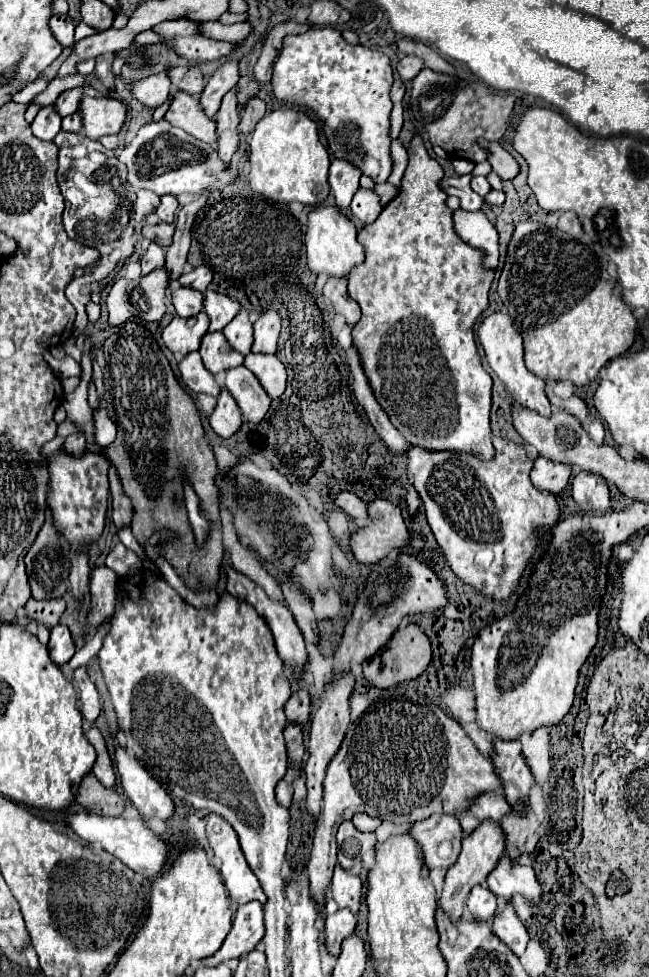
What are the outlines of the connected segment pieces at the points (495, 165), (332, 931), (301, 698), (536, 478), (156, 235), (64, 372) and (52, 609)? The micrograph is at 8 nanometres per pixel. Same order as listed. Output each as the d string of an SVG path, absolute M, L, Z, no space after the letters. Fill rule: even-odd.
M478 140L482 150L486 152L486 160L490 162L492 170L502 178L502 180L512 180L518 174L518 162L498 144L498 142L488 142L488 140Z
M336 910L326 916L326 948L332 956L340 954L340 944L348 938L356 928L356 916L350 910Z
M298 690L292 694L292 698L286 702L284 712L288 720L292 722L306 722L310 718L310 696L306 690Z
M536 458L534 468L530 472L532 484L538 490L548 490L552 494L558 494L564 490L572 476L572 466L562 462L552 462L548 458Z
M160 222L160 224L154 224L154 226L144 226L142 236L160 244L160 246L170 246L172 236L174 236L174 224Z
M46 351L44 353L44 359L61 378L75 377L80 374L80 366L70 356L66 356L63 359L56 359L53 358L50 351Z
M30 598L28 604L26 604L26 616L38 624L44 624L48 628L56 626L60 622L60 616L64 614L64 600L62 598L56 598L56 600L34 600Z

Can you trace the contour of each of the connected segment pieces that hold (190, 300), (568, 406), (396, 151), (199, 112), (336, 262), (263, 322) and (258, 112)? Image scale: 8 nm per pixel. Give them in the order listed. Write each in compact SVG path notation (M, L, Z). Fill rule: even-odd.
M176 286L172 290L172 304L176 308L176 314L182 318L190 318L202 310L204 294L186 286Z
M546 380L546 396L548 396L548 400L550 400L550 404L552 404L552 406L556 406L556 408L560 408L560 410L570 412L570 414L572 414L572 416L576 416L582 424L586 422L588 408L586 408L586 404L584 404L584 400L582 400L582 398L578 398L578 396L572 396L572 398L568 398L568 400L560 400L560 398L556 398L556 396L554 396L554 392L552 392L552 382L550 382L550 380Z
M394 140L394 142L392 142L392 146L390 146L390 156L392 156L394 166L392 166L392 174L390 174L388 182L392 182L392 184L398 188L400 180L402 180L400 176L402 176L402 172L406 170L406 162L408 162L408 152L406 152L406 148L402 146L400 140Z
M176 92L170 110L164 116L172 126L178 126L202 142L216 144L216 120L206 118L196 96L186 92Z
M318 204L310 210L304 244L306 244L306 252L308 252L308 268L314 274L328 272L330 276L342 278L342 276L348 276L350 270L364 260L364 248L356 240L354 222L348 216L344 216L336 206Z
M266 310L254 324L252 352L274 354L280 334L280 316L276 310Z
M258 96L250 98L250 100L246 102L246 106L244 106L244 110L242 110L238 130L244 132L244 134L252 132L254 126L258 124L258 120L264 118L264 114L266 114L266 102L264 102L262 98L258 98Z

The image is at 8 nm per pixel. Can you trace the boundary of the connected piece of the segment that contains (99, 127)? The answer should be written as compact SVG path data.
M82 96L80 114L88 138L98 140L106 134L118 134L126 120L126 106L110 96Z

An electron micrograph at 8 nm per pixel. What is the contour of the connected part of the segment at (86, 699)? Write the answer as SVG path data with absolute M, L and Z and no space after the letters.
M80 666L74 670L74 684L80 692L80 704L82 704L82 716L84 720L94 722L100 714L100 702L98 702L98 690L90 682L86 666Z

